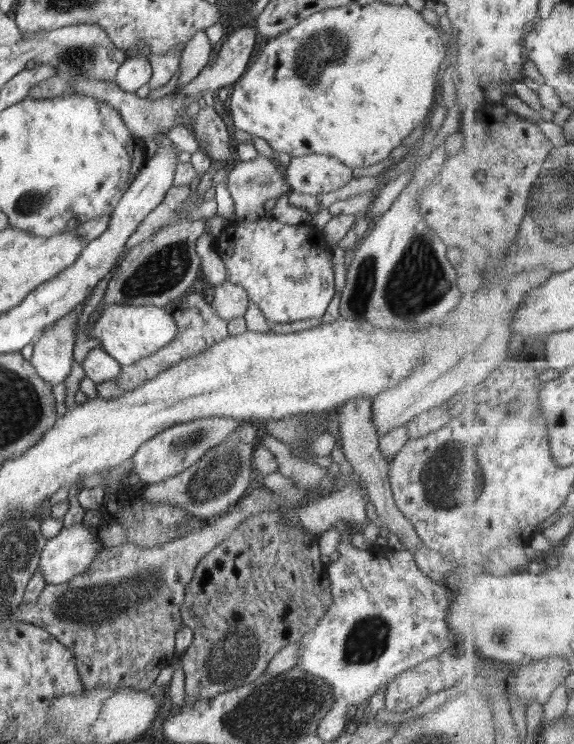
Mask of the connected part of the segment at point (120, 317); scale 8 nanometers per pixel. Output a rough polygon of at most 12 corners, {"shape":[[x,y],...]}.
{"shape":[[107,304],[89,334],[124,369],[168,346],[165,307]]}

